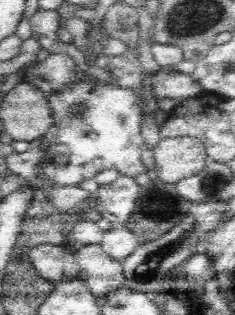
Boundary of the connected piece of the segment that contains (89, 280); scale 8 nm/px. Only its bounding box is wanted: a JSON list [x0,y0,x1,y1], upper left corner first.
[75,244,125,298]

